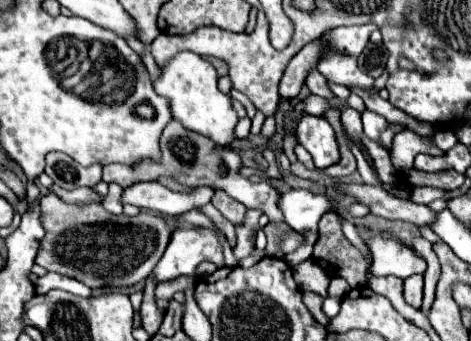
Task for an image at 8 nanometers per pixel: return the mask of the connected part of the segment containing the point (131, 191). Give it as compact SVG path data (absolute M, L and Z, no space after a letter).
M134 183L122 191L122 203L132 203L140 209L150 209L166 217L174 217L210 203L212 193L214 191L208 187L198 187L194 193L174 193L160 183Z

